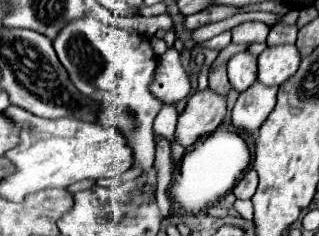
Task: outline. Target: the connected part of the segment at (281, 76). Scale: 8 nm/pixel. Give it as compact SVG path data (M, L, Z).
M296 45L266 47L258 55L258 81L272 87L286 81L300 65Z

